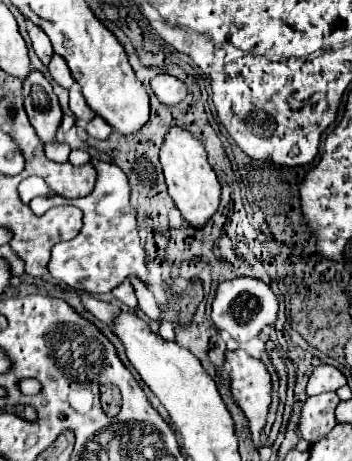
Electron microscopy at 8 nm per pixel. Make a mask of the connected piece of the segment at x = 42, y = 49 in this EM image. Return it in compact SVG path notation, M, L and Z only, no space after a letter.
M27 25L27 33L31 37L31 43L33 43L33 49L35 53L39 55L39 59L49 65L49 59L51 59L51 53L53 53L53 47L51 47L51 41L49 37L43 33L43 29L39 25Z

